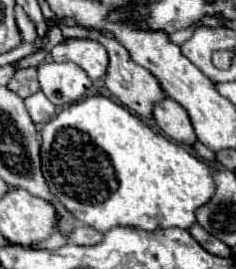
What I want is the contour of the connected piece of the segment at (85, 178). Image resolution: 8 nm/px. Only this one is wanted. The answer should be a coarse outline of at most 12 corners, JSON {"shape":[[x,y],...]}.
{"shape":[[103,95],[41,129],[85,225],[189,229],[209,167]]}

